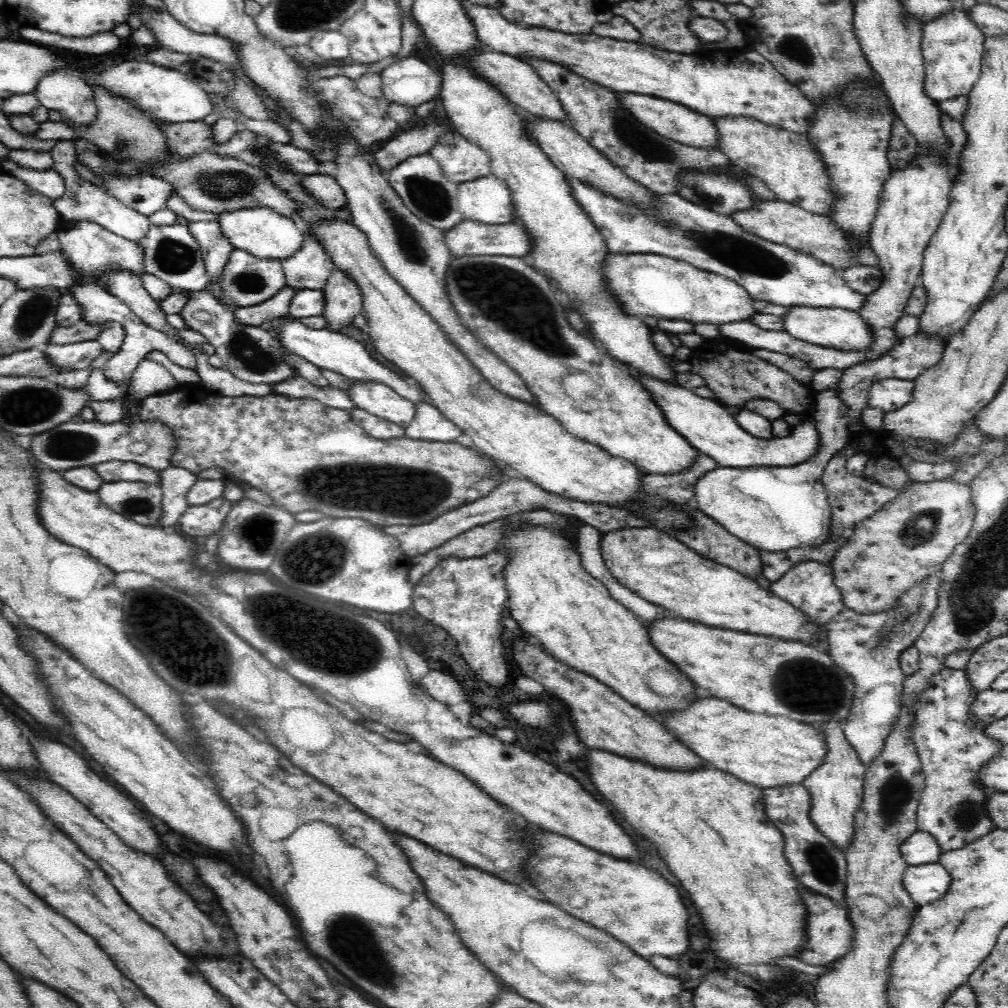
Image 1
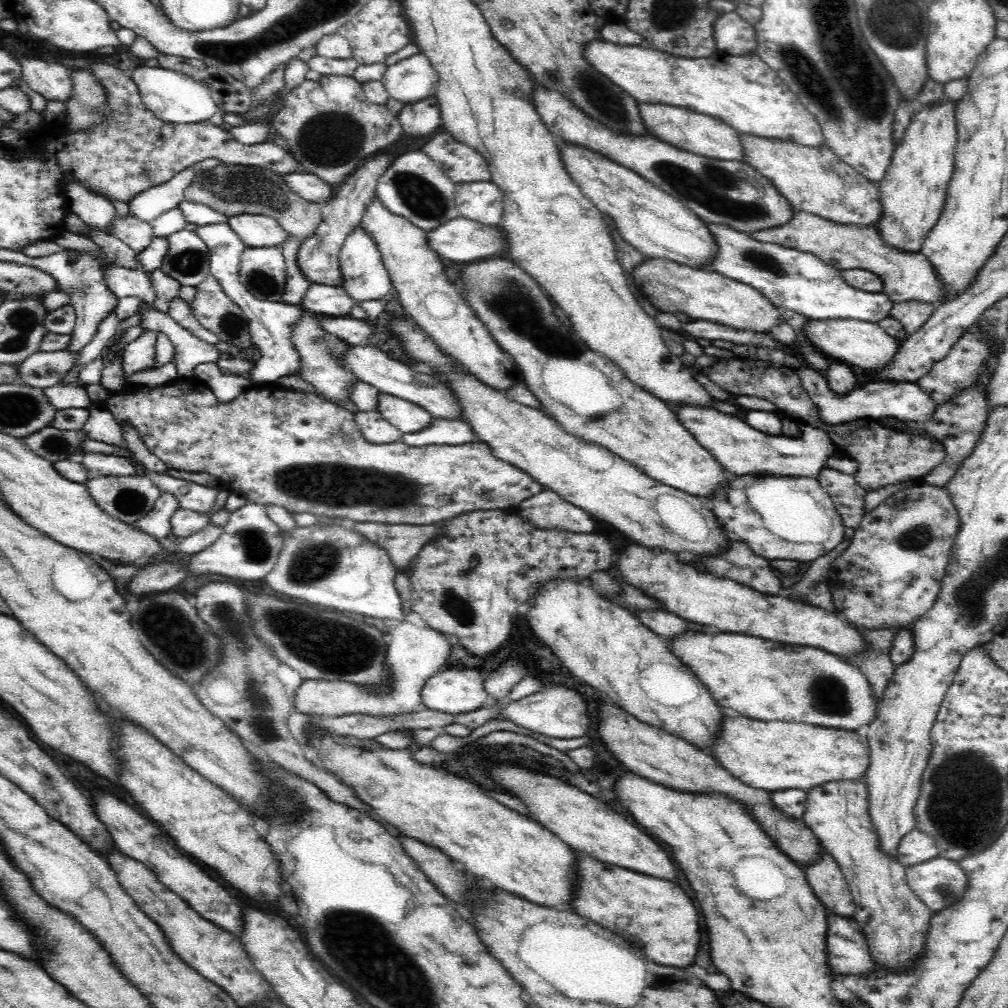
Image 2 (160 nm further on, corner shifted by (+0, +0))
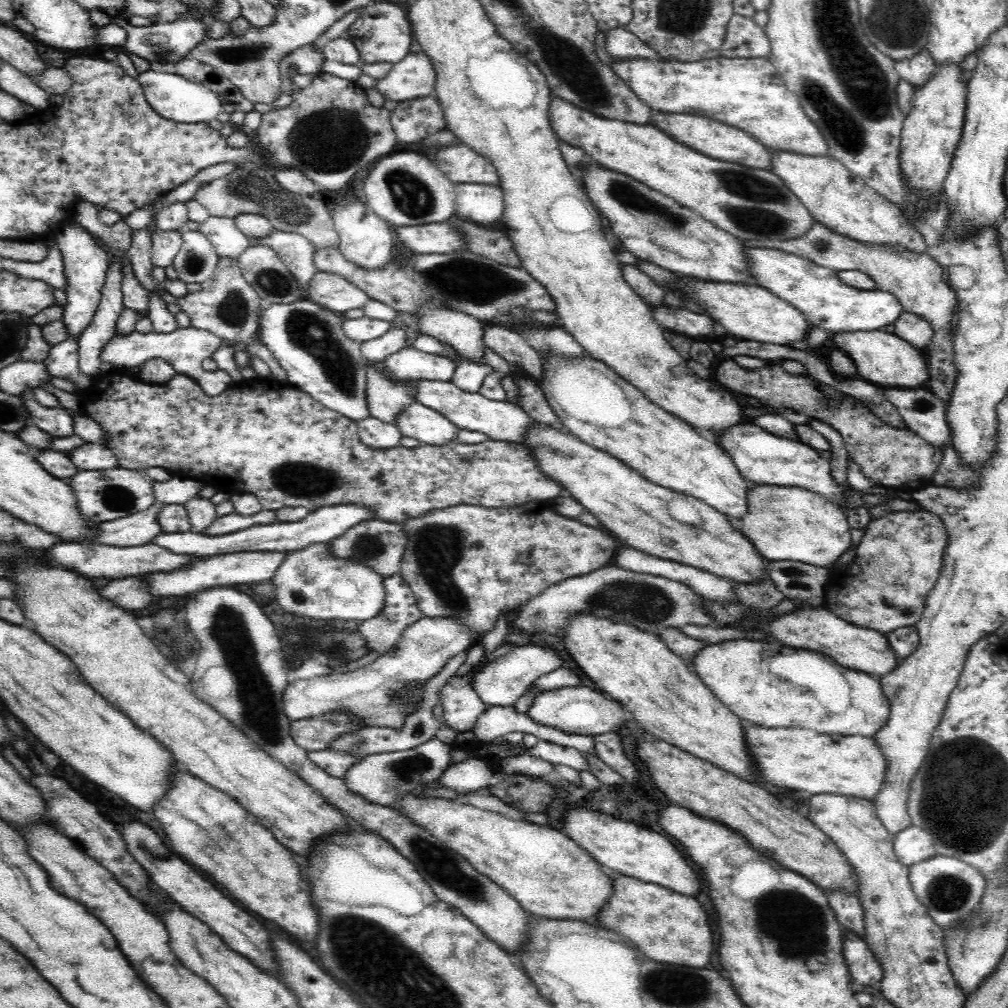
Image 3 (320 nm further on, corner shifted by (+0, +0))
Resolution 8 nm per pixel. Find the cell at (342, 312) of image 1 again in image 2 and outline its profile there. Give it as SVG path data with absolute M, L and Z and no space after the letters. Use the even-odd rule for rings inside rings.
M361 222L354 226L354 230L343 241L339 252L339 261L343 276L342 286L356 304L364 302L364 300L378 300L390 292L392 279L384 264L382 254L372 236L363 229Z

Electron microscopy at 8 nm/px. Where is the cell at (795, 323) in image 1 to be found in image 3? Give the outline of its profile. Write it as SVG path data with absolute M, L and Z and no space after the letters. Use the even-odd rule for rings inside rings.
M885 331L834 333L832 346L843 350L855 362L859 378L881 388L922 389L928 387L928 363L908 341Z

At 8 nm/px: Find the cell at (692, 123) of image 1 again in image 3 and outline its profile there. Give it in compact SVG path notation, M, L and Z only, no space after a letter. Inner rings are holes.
M658 113L652 114L650 123L664 131L676 141L719 161L740 163L753 169L771 171L773 167L770 152L761 142L739 128L709 119L703 116L690 114Z

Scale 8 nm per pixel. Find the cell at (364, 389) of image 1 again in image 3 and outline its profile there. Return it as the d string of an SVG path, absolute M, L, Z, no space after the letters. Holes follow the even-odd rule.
M416 402L398 416L402 436L416 438L420 446L446 446L458 440L458 426L436 410Z

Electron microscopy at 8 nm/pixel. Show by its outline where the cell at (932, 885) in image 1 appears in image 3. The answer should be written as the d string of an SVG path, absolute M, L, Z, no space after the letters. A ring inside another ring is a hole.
M940 854L909 866L909 884L933 922L942 928L950 928L972 914L985 890L984 877L978 870L958 858Z

